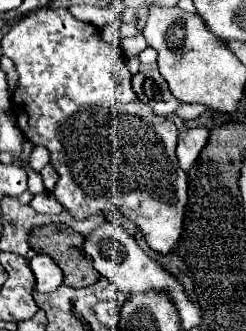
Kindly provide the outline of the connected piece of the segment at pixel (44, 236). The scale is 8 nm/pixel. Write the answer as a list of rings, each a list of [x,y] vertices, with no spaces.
[[[42,225],[34,227],[28,235],[28,245],[36,253],[50,255],[64,273],[64,285],[88,287],[100,279],[92,267],[92,259],[82,249],[82,235],[70,227]]]

